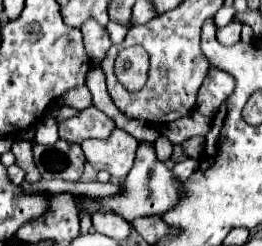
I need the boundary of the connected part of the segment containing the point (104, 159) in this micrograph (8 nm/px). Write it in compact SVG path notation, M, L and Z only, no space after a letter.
M115 128L105 140L83 140L81 148L95 170L107 170L113 178L125 178L133 166L139 142L125 130Z

